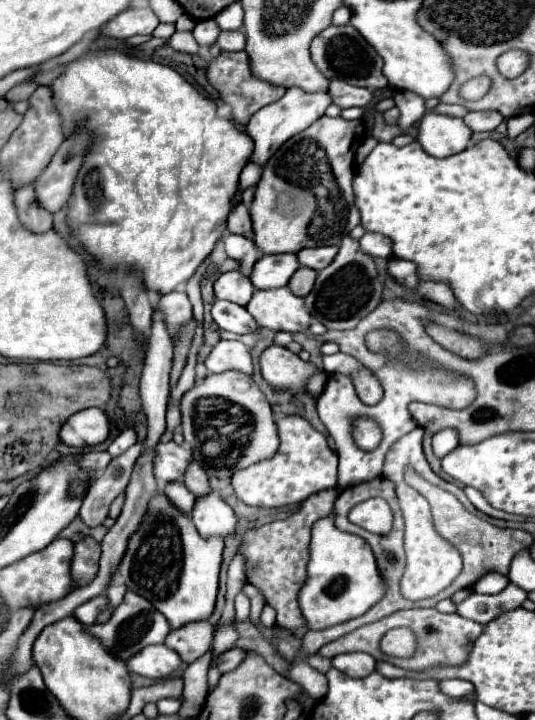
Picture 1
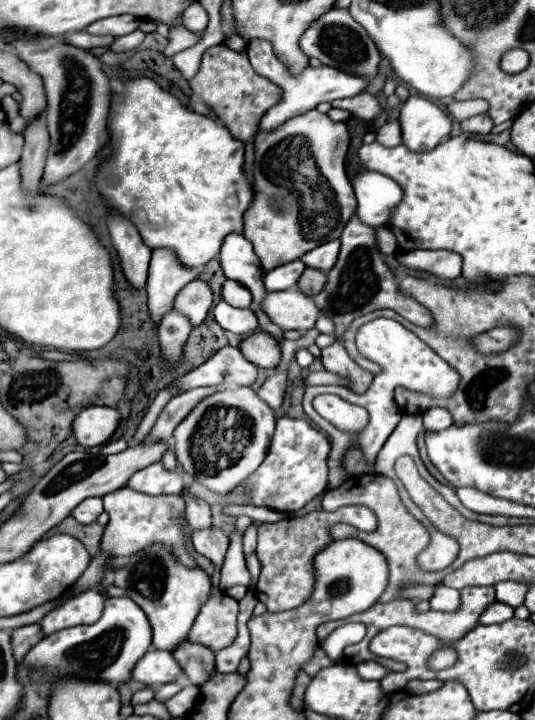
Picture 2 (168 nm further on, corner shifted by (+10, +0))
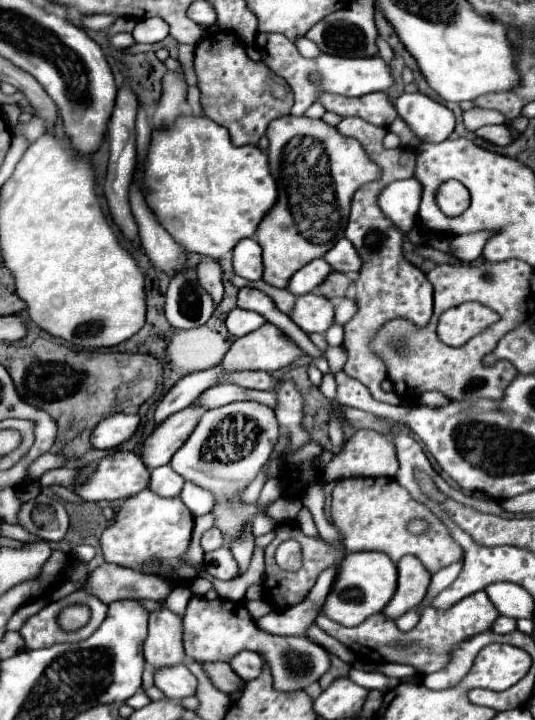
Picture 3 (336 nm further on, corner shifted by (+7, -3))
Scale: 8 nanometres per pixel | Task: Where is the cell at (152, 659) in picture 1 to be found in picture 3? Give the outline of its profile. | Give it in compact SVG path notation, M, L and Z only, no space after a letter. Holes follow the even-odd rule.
M185 664L173 668L161 668L155 672L155 686L169 700L183 700L187 696L195 696L197 678L189 672Z

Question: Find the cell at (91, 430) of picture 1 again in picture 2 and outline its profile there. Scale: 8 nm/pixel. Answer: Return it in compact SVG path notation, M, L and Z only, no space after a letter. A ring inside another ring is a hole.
M86 407L72 421L72 435L82 447L104 445L118 427L120 413L112 407Z

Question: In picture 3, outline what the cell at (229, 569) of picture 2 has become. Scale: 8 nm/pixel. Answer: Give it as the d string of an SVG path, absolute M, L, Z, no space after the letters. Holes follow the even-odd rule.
M233 402L215 410L207 410L189 440L171 458L171 468L185 480L215 492L231 496L249 486L279 438L275 412L259 402Z

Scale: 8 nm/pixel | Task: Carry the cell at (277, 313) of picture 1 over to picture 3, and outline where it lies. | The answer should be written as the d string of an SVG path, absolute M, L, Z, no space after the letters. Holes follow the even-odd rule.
M309 292L303 296L297 296L291 320L307 334L311 332L327 332L327 328L335 322L335 304L329 298L323 298L323 294Z

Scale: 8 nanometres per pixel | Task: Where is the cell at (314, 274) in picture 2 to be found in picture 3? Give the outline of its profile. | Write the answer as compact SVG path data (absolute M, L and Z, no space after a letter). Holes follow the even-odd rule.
M335 272L335 274L329 274L329 278L317 290L325 298L343 298L343 296L349 294L351 284L353 284L353 278L349 274Z

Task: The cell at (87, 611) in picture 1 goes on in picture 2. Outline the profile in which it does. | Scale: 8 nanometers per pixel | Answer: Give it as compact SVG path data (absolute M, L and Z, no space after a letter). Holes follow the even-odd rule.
M84 591L76 597L70 597L66 603L62 603L60 607L56 607L48 615L44 615L44 619L40 621L42 631L46 635L50 635L50 633L56 633L66 627L96 623L102 615L104 599L106 597L100 595L98 591Z

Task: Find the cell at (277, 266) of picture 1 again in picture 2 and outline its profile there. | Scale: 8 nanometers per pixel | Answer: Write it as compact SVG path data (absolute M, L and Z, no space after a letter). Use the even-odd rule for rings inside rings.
M290 261L290 263L278 265L276 269L264 273L262 281L264 281L266 291L284 291L284 289L294 287L304 269L306 267L302 261Z

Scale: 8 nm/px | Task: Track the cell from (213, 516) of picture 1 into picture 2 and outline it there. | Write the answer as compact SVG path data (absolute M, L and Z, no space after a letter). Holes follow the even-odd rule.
M208 527L204 531L192 531L192 543L196 551L208 557L214 565L222 565L230 545L230 537L220 527Z

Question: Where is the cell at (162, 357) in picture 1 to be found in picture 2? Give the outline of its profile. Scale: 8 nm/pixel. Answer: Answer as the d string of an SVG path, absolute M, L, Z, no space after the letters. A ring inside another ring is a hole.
M152 251L152 261L150 261L150 271L148 271L148 283L146 283L146 293L148 293L148 311L158 327L160 319L172 309L176 293L196 279L200 269L186 269L178 263L176 255L172 251Z

